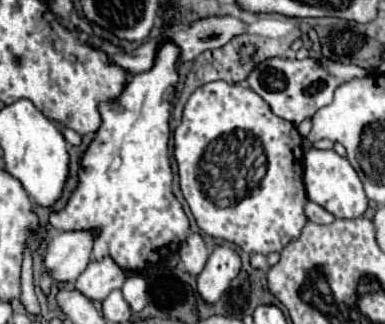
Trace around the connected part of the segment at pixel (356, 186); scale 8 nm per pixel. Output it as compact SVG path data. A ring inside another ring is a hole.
M309 149L303 157L303 181L307 189L307 197L315 203L319 203L323 209L327 209L331 215L337 219L357 219L363 217L367 211L367 195L363 191L363 183L351 163L337 155L333 149L329 151L319 151L319 149Z

